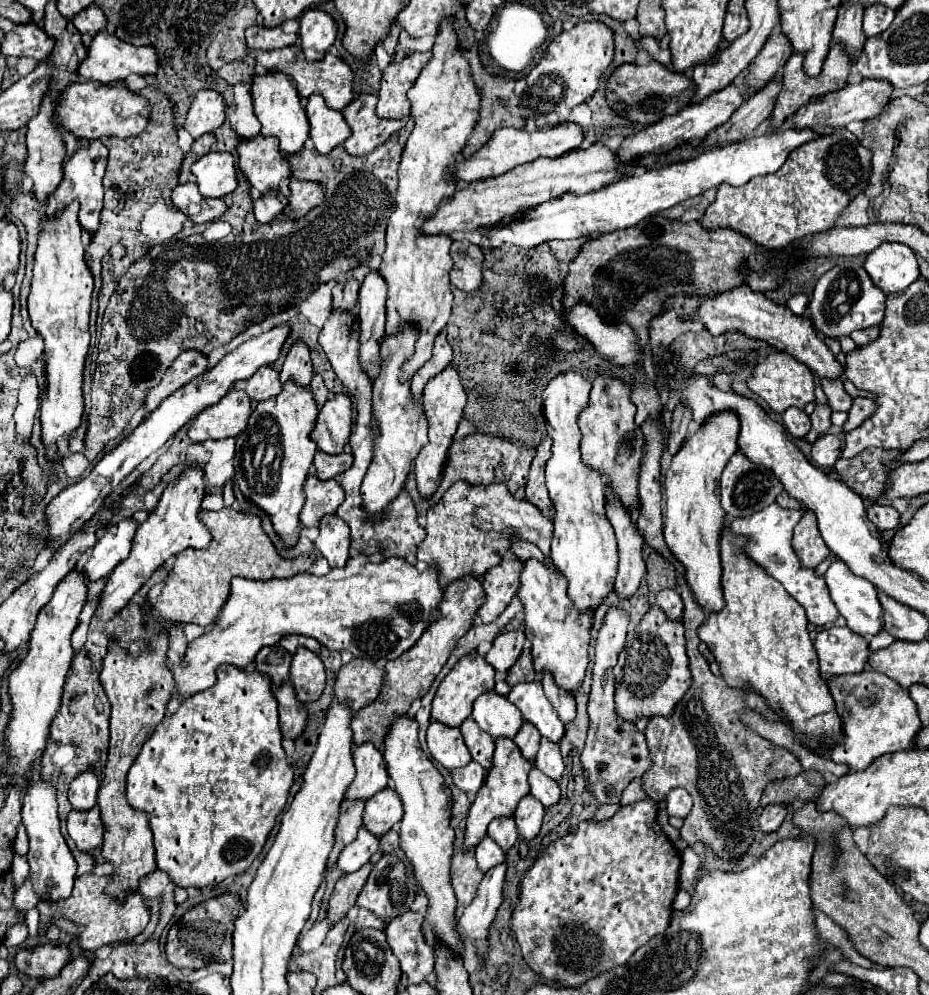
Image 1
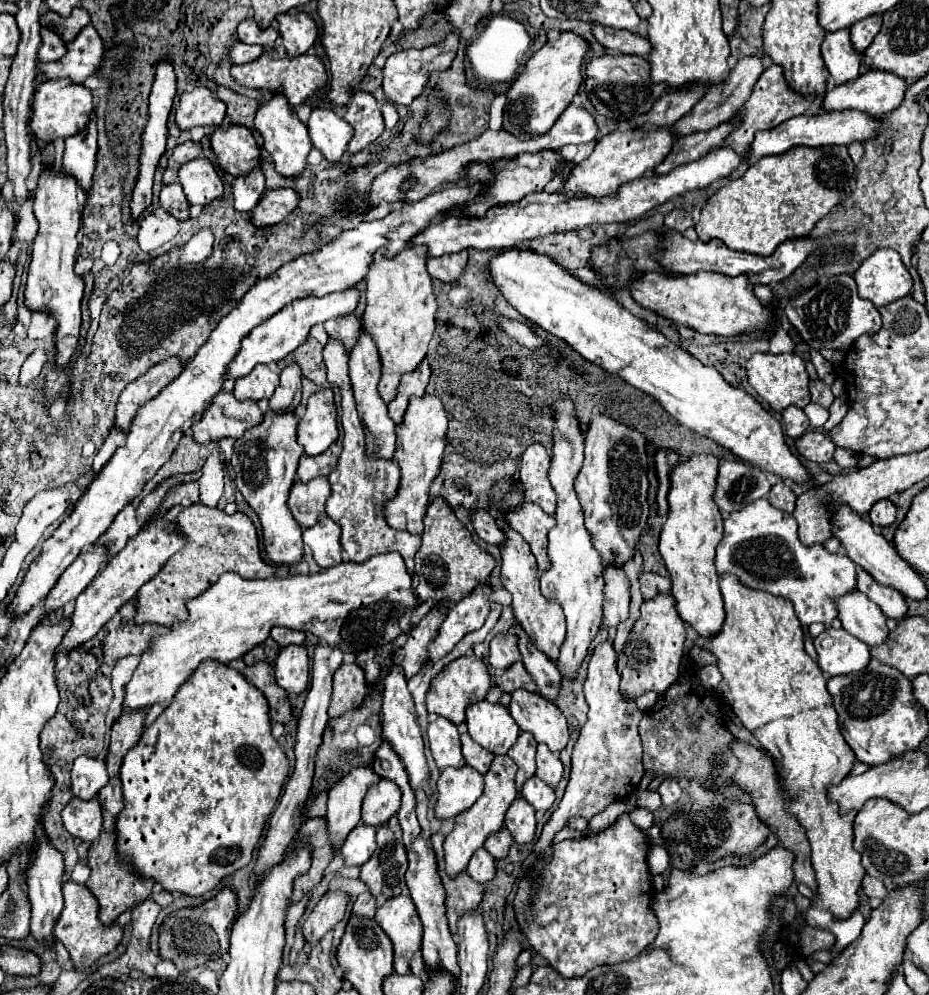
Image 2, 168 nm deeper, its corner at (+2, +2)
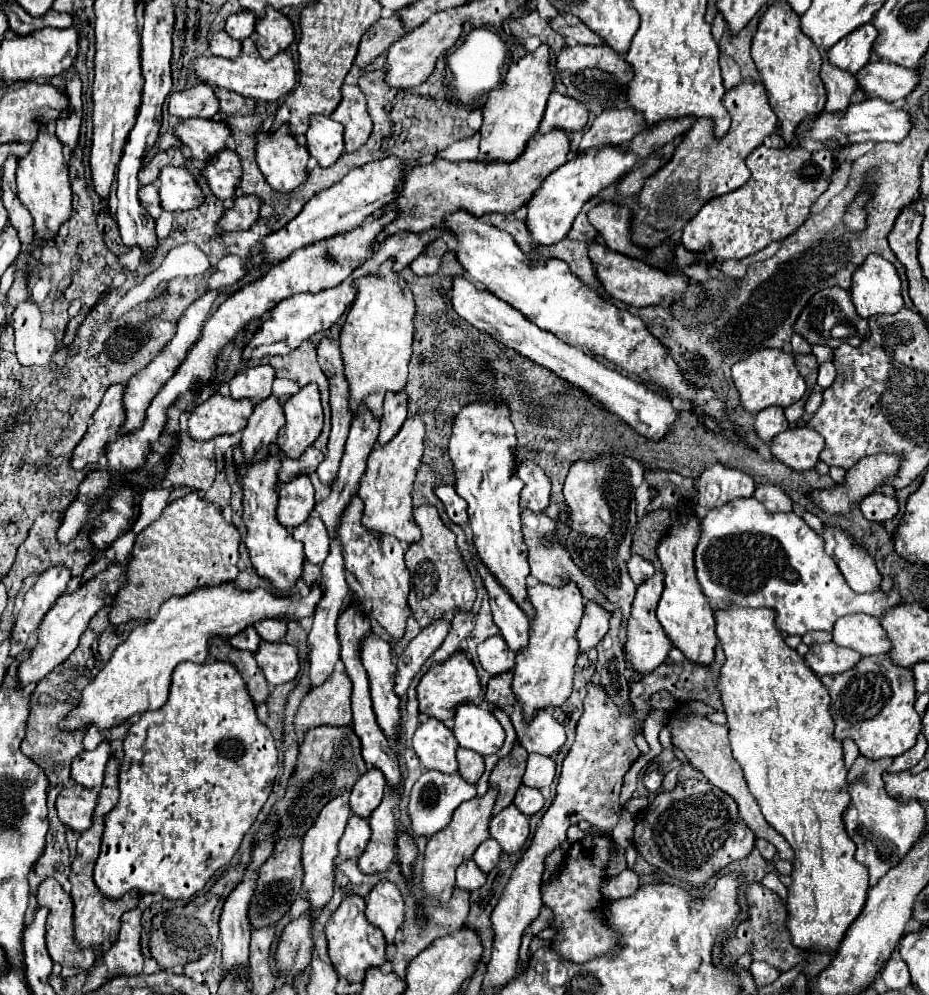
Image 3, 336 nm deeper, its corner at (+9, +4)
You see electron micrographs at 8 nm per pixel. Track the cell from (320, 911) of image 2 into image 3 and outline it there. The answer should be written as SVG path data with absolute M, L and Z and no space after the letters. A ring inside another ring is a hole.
M309 910L287 924L277 948L279 972L291 970L293 974L297 974L309 966L313 954L311 930L313 930L313 922L309 922Z

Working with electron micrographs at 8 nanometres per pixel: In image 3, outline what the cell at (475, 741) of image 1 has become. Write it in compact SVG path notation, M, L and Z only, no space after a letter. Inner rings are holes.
M459 748L459 750L457 750L457 762L459 762L459 774L461 774L467 782L471 782L471 784L475 784L475 782L481 778L483 770L485 770L483 756L477 754L475 750Z

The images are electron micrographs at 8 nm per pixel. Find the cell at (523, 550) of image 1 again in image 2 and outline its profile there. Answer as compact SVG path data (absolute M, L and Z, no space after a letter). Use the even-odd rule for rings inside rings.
M476 508L470 512L470 520L472 520L474 530L476 530L480 540L490 542L490 544L500 544L500 540L504 538L504 536L500 536L500 528L490 512Z

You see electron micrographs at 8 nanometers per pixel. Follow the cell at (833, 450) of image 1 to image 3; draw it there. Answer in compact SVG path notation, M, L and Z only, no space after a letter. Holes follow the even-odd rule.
M789 428L773 438L771 452L777 460L795 470L811 470L819 462L825 440L811 428Z

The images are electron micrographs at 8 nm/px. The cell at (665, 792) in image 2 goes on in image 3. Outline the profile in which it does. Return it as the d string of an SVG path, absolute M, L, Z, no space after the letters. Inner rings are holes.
M647 770L647 772L641 774L641 780L643 780L643 784L645 784L647 790L659 792L661 782L663 782L663 772L659 772L659 770Z

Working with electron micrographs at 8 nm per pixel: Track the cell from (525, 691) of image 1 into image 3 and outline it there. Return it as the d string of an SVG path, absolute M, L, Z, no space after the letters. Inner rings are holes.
M513 706L511 722L517 732L517 740L527 752L537 752L543 756L553 756L565 744L563 726L549 714L549 710L537 710L533 722L521 718L521 706Z

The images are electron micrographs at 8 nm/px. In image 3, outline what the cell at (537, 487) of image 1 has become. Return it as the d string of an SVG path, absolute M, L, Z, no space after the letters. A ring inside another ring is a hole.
M523 460L517 474L525 482L525 488L521 490L521 506L533 512L543 512L549 506L551 492L551 482L545 472L533 460Z

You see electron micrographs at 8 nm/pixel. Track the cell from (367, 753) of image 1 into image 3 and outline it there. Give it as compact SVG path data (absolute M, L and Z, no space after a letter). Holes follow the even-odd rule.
M345 790L345 794L333 798L333 802L327 802L325 808L321 810L321 814L317 816L315 824L307 830L307 834L303 836L303 870L305 870L305 878L303 878L303 888L309 890L309 900L311 900L311 912L313 918L319 916L321 908L331 900L333 896L333 870L335 870L335 856L337 856L337 842L343 836L343 830L347 826L347 820L351 816L349 810L349 792Z

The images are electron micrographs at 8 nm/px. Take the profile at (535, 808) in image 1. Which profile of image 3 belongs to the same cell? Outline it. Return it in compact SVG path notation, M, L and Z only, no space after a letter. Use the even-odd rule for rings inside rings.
M509 804L491 820L489 832L501 844L503 852L519 852L529 838L529 818L523 816L515 804Z

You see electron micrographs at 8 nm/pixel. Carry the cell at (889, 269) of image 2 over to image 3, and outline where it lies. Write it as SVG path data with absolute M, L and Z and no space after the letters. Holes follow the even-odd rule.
M871 254L853 272L851 300L861 318L899 312L903 308L903 296L897 268L879 254Z

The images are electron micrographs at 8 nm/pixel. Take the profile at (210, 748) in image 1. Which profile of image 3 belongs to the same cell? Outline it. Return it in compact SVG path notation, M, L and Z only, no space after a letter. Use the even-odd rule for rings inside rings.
M211 660L211 662L203 662L203 664L183 662L175 668L171 690L169 690L169 700L159 710L145 712L141 716L141 720L135 722L129 728L123 750L125 750L125 756L123 756L121 768L119 768L119 792L121 792L121 796L119 796L117 806L105 816L105 832L103 832L103 842L101 842L101 854L99 854L97 864L95 864L95 882L97 882L99 890L109 898L119 898L129 890L151 892L151 894L161 892L169 900L191 898L193 894L197 894L199 890L205 888L209 878L219 868L223 868L231 862L233 854L241 846L241 840L243 840L245 832L251 828L259 810L267 802L267 798L271 794L271 788L273 788L273 780L279 772L279 754L277 754L277 748L275 748L275 740L273 740L269 728L259 722L257 712L255 712L255 704L249 698L249 692L245 690L245 682L243 682L241 674L237 674L237 668L227 664L227 662Z

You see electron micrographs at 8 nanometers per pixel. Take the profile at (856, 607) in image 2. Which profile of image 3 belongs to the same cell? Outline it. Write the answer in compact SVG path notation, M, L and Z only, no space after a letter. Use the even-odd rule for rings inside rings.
M869 614L841 616L833 628L833 642L845 648L853 648L863 656L887 654L891 650L891 642L881 628L879 618Z

